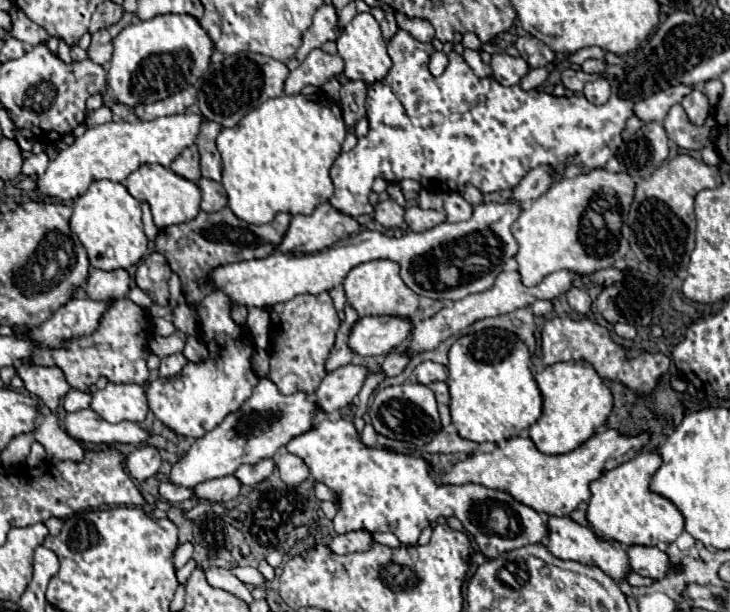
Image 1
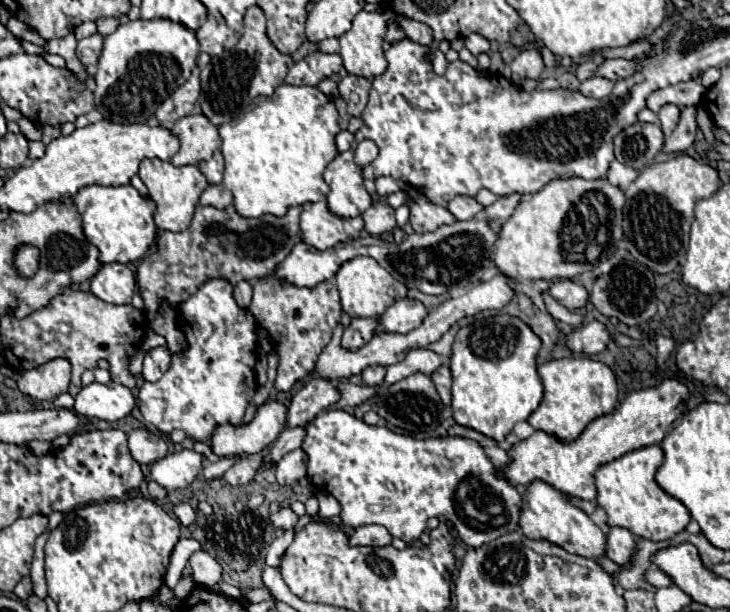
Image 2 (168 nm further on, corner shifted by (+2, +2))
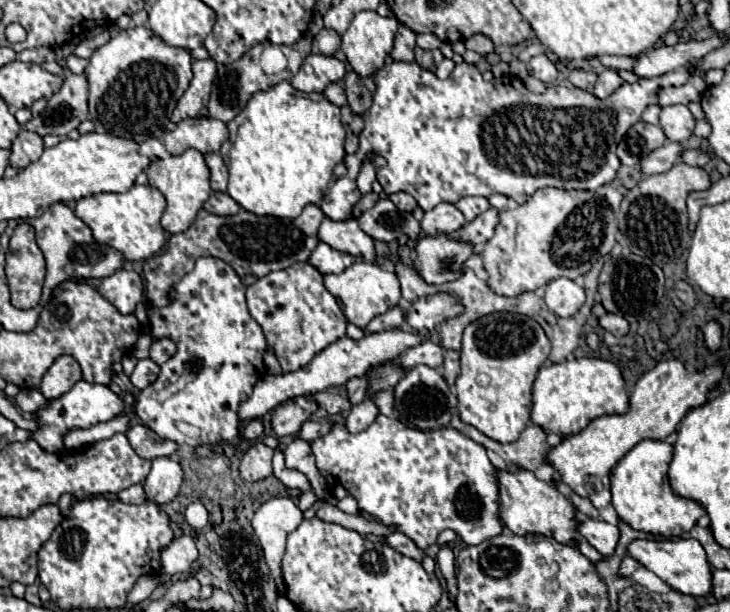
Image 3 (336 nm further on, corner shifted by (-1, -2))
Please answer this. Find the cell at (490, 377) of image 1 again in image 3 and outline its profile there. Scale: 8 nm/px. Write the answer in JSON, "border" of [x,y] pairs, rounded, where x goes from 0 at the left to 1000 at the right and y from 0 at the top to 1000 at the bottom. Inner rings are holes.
{"border":[[[678,510],[645,526],[634,542],[632,614],[623,627],[632,686],[686,725],[705,722],[725,693],[730,621],[752,575],[752,552],[725,516]]]}

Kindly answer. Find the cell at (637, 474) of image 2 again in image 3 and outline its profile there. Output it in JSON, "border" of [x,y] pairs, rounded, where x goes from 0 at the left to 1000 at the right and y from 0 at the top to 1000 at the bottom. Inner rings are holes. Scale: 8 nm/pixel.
{"border":[[[878,719],[842,761],[837,775],[837,807],[840,807],[837,824],[845,833],[848,846],[859,853],[864,863],[919,879],[930,876],[938,866],[947,866],[955,856],[955,850],[966,840],[966,830],[958,820],[933,814],[919,801],[914,781],[919,748],[922,748],[919,725],[908,719]]]}

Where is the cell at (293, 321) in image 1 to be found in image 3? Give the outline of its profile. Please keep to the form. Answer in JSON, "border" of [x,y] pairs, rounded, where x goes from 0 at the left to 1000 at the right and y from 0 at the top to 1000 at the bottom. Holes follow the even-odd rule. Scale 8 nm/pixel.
{"border":[[[423,428],[371,444],[338,471],[338,500],[360,536],[366,565],[374,569],[388,608],[410,605],[432,578],[474,547],[475,523],[462,490],[442,467],[442,448]]]}

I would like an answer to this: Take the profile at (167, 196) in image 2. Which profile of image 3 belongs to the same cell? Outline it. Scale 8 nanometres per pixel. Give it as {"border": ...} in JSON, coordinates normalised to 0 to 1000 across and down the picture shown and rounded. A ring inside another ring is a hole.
{"border":[[[259,242],[256,248],[251,248],[245,255],[212,258],[212,261],[207,261],[207,268],[204,268],[204,275],[199,281],[201,281],[204,301],[212,304],[226,320],[226,330],[229,330],[223,356],[221,356],[221,369],[234,382],[253,379],[262,369],[262,363],[267,359],[270,346],[278,340],[286,317],[289,317],[286,275],[284,275],[281,261],[278,261],[278,252]]]}

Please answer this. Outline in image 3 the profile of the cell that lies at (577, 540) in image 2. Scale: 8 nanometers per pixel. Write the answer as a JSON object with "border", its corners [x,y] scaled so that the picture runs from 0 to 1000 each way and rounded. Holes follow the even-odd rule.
{"border":[[[678,768],[684,778],[684,850],[689,859],[705,873],[744,873],[758,876],[763,886],[785,889],[790,886],[790,850],[785,824],[755,791],[738,784],[727,768]]]}

